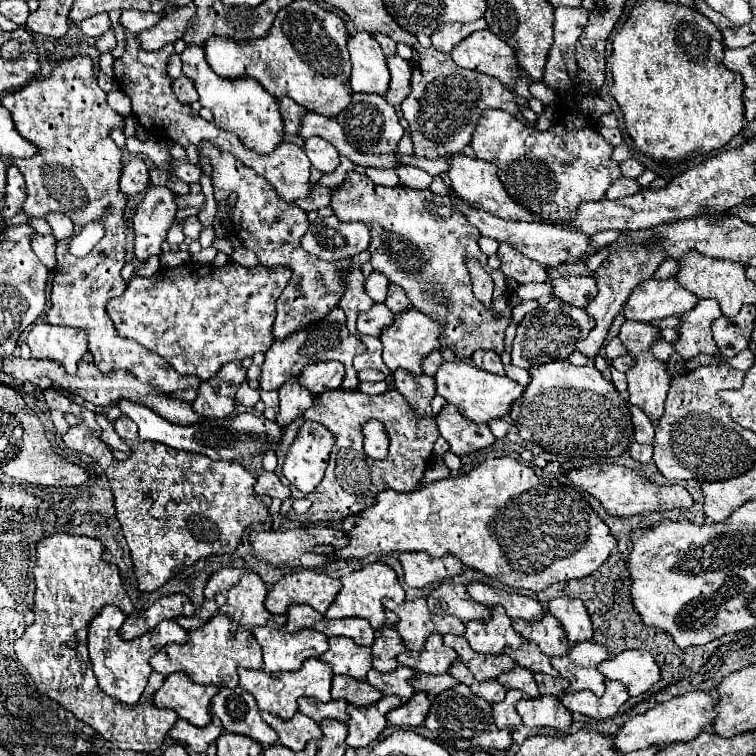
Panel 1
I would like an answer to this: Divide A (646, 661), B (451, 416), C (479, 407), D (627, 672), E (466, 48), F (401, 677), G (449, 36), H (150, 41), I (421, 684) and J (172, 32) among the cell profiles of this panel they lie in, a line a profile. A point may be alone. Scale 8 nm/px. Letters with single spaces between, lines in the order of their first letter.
A D
B
C
E
F
G
H J
I

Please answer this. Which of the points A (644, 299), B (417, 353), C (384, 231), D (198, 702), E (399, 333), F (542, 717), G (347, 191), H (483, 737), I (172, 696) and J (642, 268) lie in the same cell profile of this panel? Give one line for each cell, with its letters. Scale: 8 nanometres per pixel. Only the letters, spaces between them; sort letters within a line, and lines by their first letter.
A
B E
C G
D I
F
H
J

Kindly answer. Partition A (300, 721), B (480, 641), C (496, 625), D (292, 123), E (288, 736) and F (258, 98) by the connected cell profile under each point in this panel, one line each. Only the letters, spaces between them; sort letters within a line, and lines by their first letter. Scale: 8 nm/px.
A E
B C
D
F

